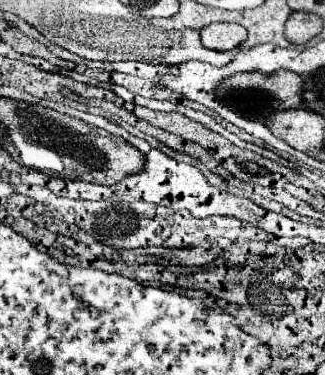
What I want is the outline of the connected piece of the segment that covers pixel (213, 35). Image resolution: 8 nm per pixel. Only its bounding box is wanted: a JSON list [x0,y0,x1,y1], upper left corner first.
[202,23,246,51]

